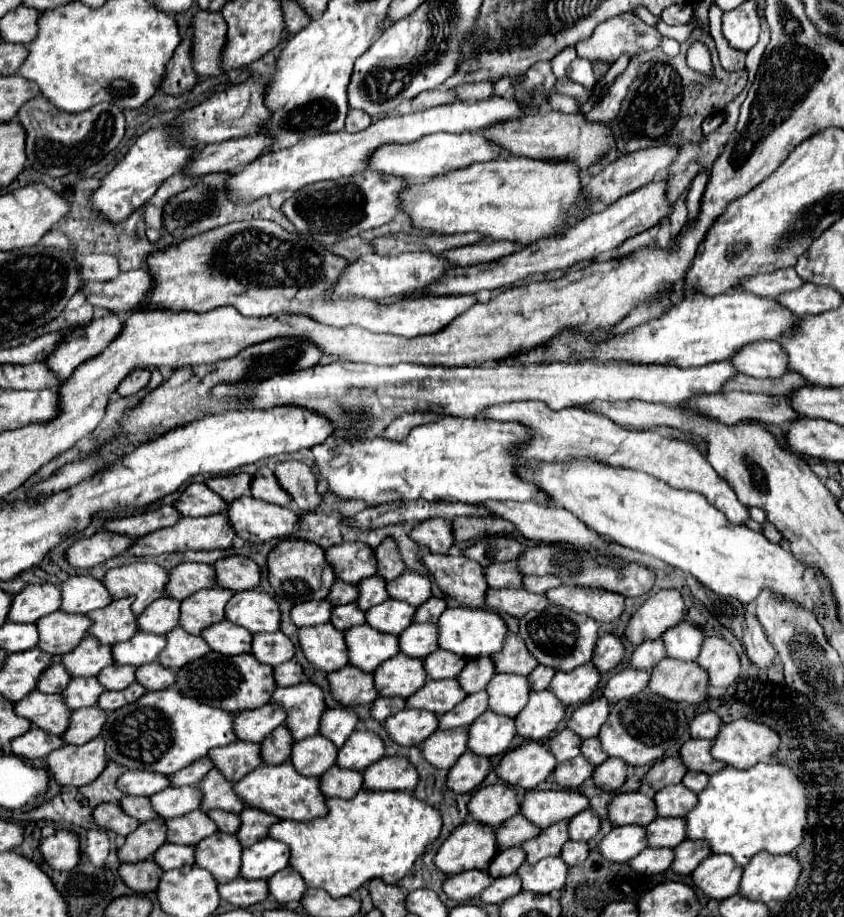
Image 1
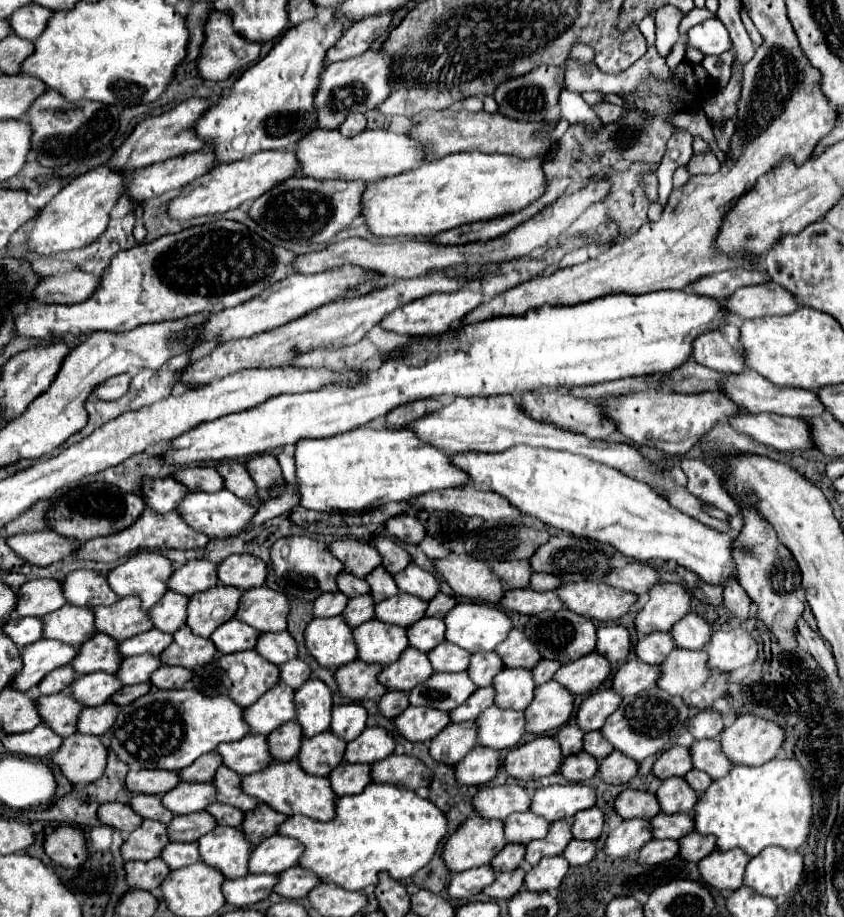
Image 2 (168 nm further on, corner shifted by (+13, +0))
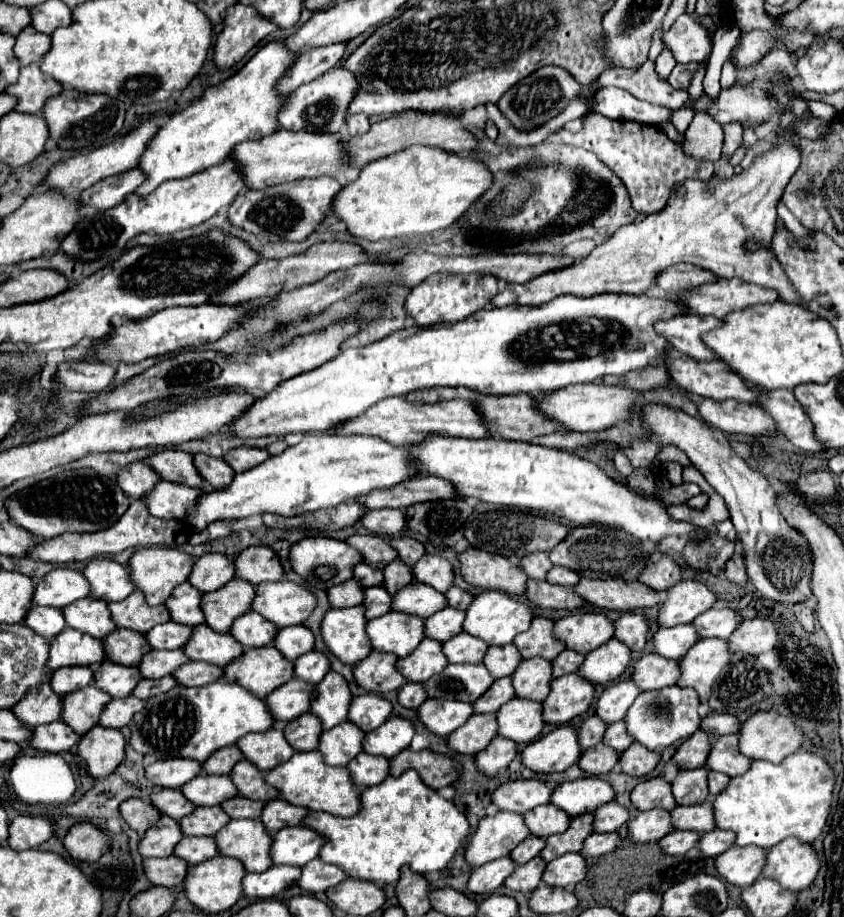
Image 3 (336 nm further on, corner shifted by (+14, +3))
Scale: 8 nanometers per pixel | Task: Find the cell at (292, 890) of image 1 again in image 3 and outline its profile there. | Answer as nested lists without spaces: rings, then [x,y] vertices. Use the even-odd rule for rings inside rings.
[[[315,858],[301,868],[301,876],[297,884],[307,892],[317,894],[317,892],[325,892],[331,886],[337,886],[345,878],[347,876],[341,868],[335,868],[333,864],[325,864],[319,858]]]

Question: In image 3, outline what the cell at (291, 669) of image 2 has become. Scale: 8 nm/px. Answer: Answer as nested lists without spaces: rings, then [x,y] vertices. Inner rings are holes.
[[[307,652],[293,662],[293,670],[297,678],[317,684],[329,672],[329,660],[323,652]]]

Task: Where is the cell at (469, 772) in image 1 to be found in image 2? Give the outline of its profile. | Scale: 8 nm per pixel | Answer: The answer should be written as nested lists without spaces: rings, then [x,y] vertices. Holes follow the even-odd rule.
[[[478,745],[454,769],[458,771],[458,783],[476,785],[476,787],[486,785],[496,777],[500,769],[500,751]]]

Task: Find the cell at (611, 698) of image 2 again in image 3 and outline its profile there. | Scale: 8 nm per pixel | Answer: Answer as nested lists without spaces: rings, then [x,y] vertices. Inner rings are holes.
[[[631,680],[615,682],[609,688],[605,688],[603,694],[599,696],[599,700],[595,704],[595,714],[601,720],[605,720],[605,724],[613,724],[625,716],[627,708],[633,704],[633,700],[639,694],[641,694],[641,690]]]

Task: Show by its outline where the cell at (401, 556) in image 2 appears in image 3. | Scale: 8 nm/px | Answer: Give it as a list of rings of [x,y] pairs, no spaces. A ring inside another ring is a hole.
[[[391,538],[389,544],[393,544],[393,548],[399,552],[399,560],[407,566],[413,566],[425,554],[425,548],[415,538]]]

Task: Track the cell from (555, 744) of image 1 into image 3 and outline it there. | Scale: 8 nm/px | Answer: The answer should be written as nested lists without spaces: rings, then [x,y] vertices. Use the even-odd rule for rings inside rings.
[[[591,716],[591,718],[583,720],[583,722],[581,722],[581,726],[579,726],[579,730],[577,730],[577,738],[579,738],[581,750],[585,750],[585,748],[591,748],[591,746],[599,744],[599,742],[601,742],[601,738],[603,738],[605,728],[607,728],[607,724],[605,724],[605,722],[601,722],[597,716]]]

